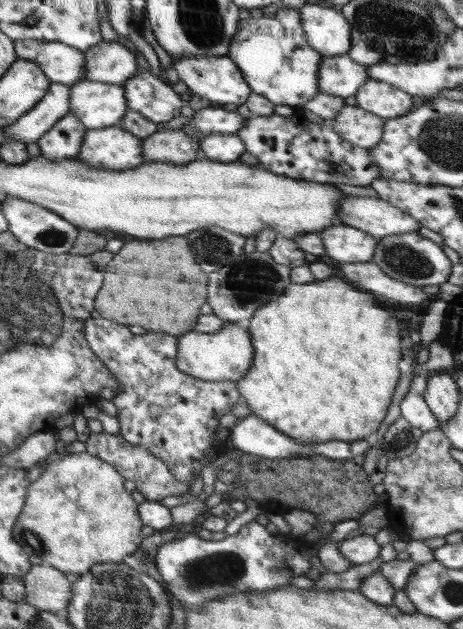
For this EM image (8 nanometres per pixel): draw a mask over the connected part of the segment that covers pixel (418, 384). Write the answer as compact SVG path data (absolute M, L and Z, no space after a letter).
M413 377L410 390L400 403L401 416L410 425L418 427L421 432L440 428L440 420L428 408L424 400L424 389L427 387L427 377Z

